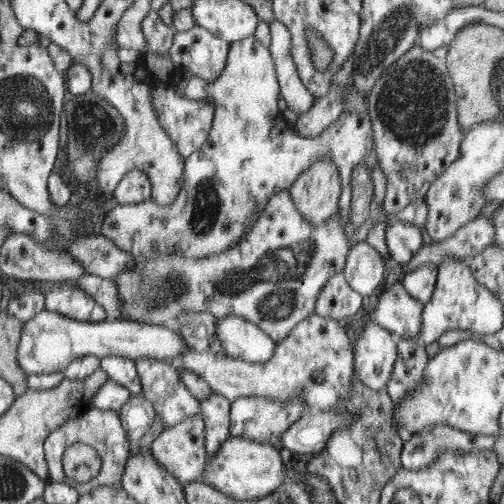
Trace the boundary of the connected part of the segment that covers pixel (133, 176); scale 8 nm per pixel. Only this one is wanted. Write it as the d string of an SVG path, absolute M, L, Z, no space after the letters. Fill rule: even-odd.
M134 168L123 176L112 193L118 204L139 204L152 198L152 184L146 172Z

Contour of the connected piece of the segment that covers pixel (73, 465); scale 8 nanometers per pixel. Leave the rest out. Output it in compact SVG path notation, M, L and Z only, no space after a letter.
M74 443L63 456L63 471L83 487L94 482L100 471L101 459L98 451L84 443Z

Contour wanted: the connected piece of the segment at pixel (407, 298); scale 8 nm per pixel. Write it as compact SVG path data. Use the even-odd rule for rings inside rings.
M395 283L388 290L383 290L380 296L375 296L371 306L373 307L371 314L374 317L374 322L393 332L396 337L417 338L422 331L424 305L418 299L412 297L404 289L402 283Z

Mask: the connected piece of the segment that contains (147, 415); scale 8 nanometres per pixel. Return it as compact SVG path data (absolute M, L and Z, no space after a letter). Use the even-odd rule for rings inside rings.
M142 394L131 395L118 412L132 444L150 430L156 418L154 405Z

